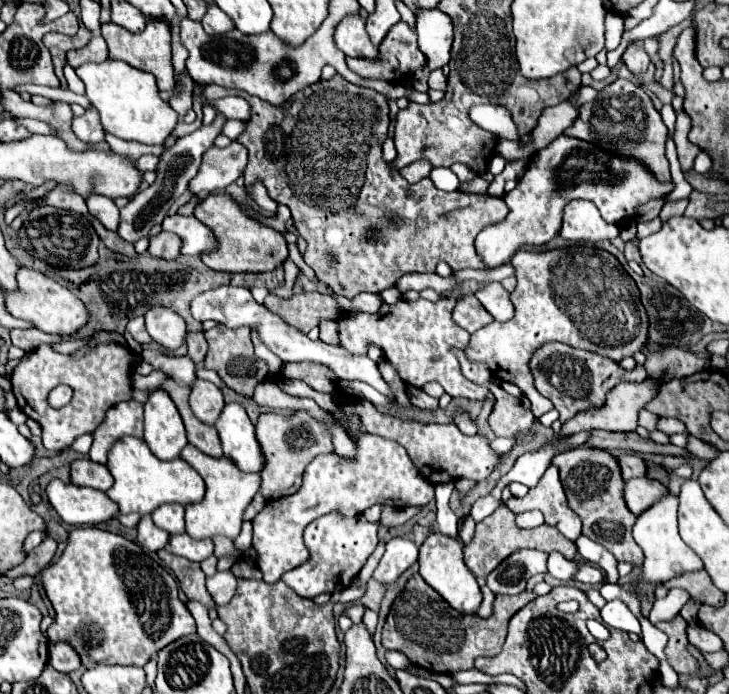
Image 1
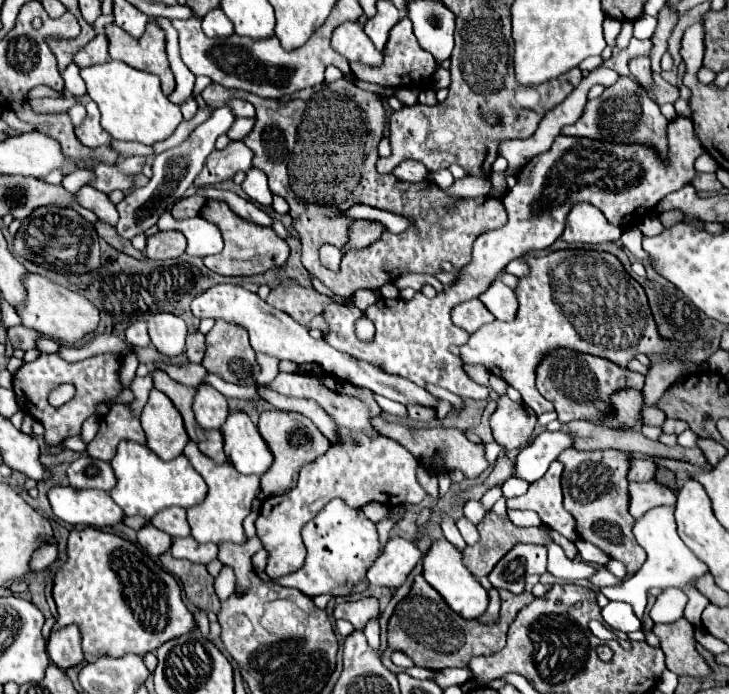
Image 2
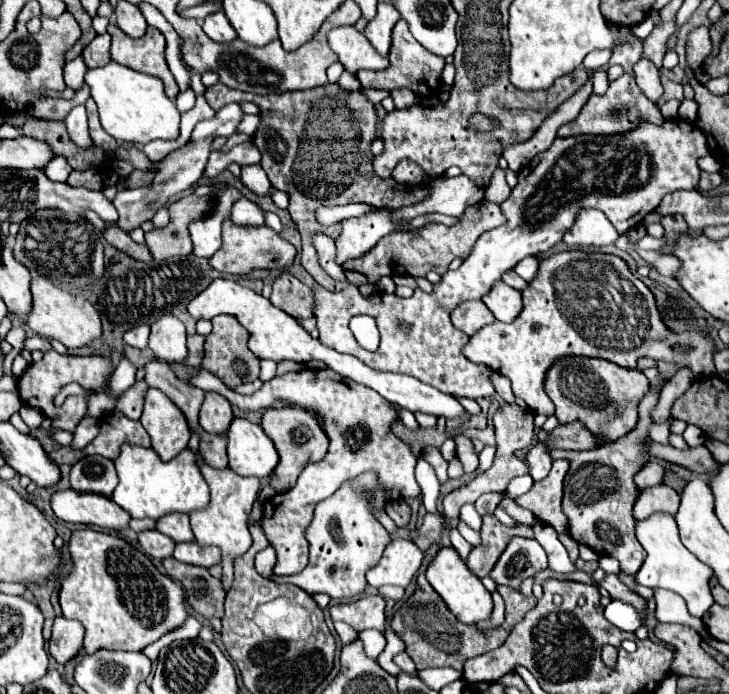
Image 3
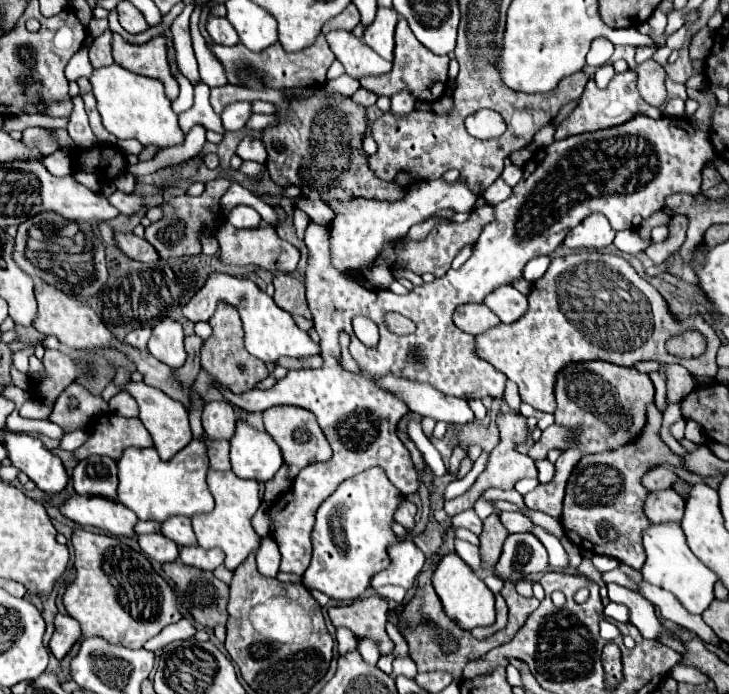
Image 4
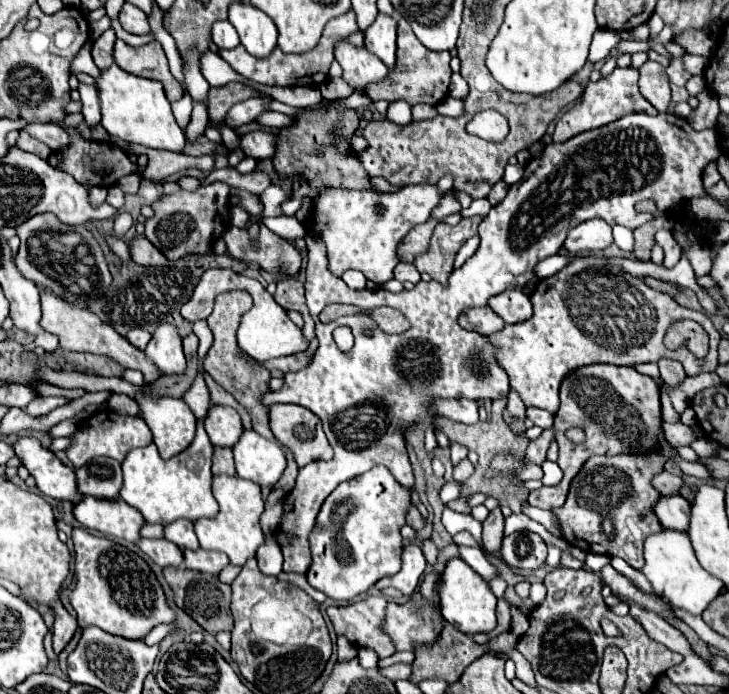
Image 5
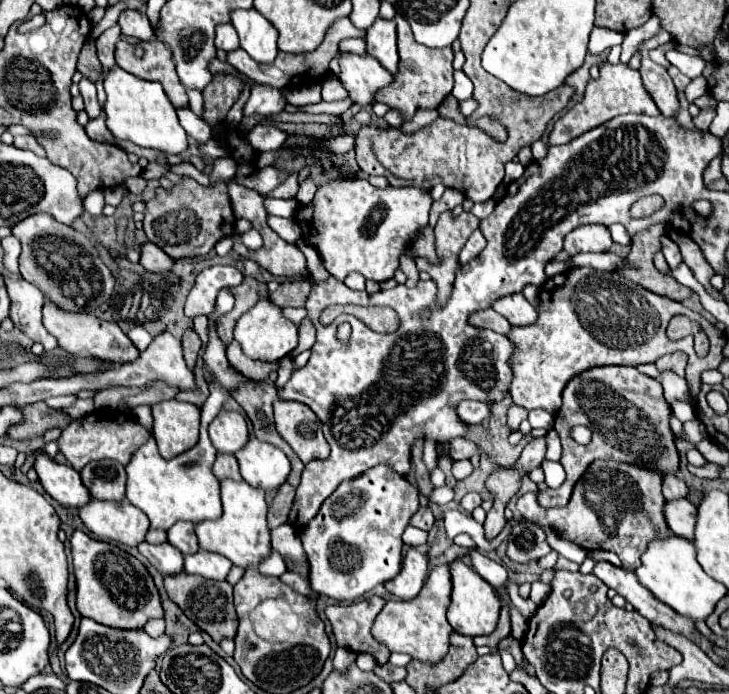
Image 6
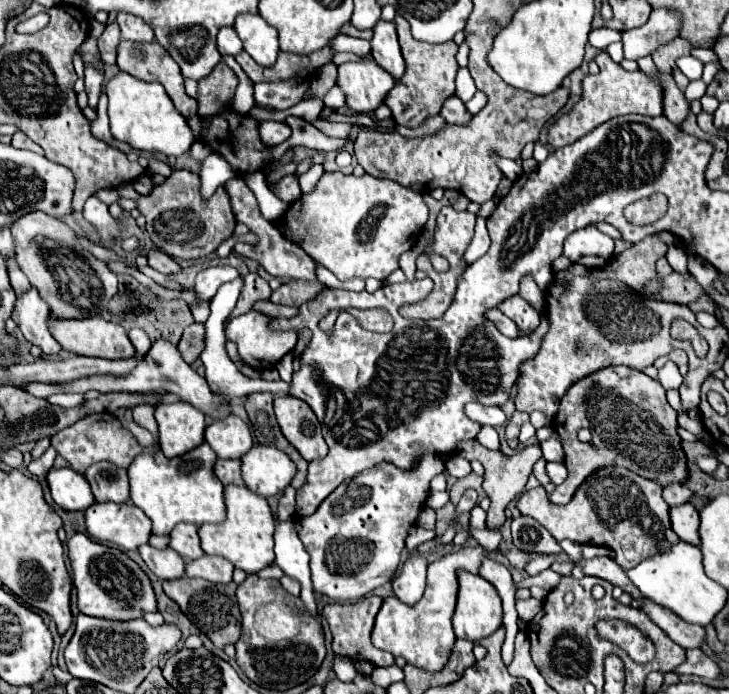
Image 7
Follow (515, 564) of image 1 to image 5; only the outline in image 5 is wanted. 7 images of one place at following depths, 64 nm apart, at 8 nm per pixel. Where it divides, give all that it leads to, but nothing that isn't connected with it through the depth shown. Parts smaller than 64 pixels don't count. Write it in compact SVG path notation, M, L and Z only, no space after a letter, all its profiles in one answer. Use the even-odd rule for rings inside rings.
M514 532L502 540L502 558L516 568L538 568L546 560L546 542L534 532Z

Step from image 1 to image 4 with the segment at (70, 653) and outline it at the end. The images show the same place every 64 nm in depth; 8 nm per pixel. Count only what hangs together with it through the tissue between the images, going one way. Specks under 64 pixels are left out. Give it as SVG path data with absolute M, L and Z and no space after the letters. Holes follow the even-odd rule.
M56 614L54 628L56 630L54 630L54 636L50 640L50 650L60 660L72 648L72 644L80 638L80 626L68 614Z

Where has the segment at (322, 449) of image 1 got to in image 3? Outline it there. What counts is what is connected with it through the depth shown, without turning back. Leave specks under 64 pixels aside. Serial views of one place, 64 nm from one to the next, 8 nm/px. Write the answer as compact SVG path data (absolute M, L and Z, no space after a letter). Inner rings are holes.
M296 406L268 408L262 414L262 422L260 424L262 424L264 432L274 442L274 446L276 446L276 450L280 454L278 468L270 476L270 484L278 492L290 490L294 486L298 474L304 470L304 466L310 464L310 462L320 462L326 456L326 452L328 452L328 438L326 438L326 434L320 430L316 418L304 408L296 408Z

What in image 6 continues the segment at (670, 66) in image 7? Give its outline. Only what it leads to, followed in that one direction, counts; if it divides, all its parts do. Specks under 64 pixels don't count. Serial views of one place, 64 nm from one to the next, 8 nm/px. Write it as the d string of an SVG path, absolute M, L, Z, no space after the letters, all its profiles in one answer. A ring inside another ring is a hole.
M670 40L670 42L664 44L664 46L654 48L654 50L649 51L649 55L656 64L662 64L664 68L670 68L670 62L666 60L666 52L668 52L668 50L676 50L676 42L674 42L674 40Z

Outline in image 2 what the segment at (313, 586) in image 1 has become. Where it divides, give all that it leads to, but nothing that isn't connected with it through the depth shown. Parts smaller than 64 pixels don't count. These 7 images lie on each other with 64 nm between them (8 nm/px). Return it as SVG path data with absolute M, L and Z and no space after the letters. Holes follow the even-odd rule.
M342 498L330 500L318 512L318 516L304 526L302 538L308 550L306 564L300 570L273 582L298 588L310 598L318 594L330 594L334 598L348 596L364 580L366 570L380 556L380 536L376 524L364 516L362 508L352 508Z

